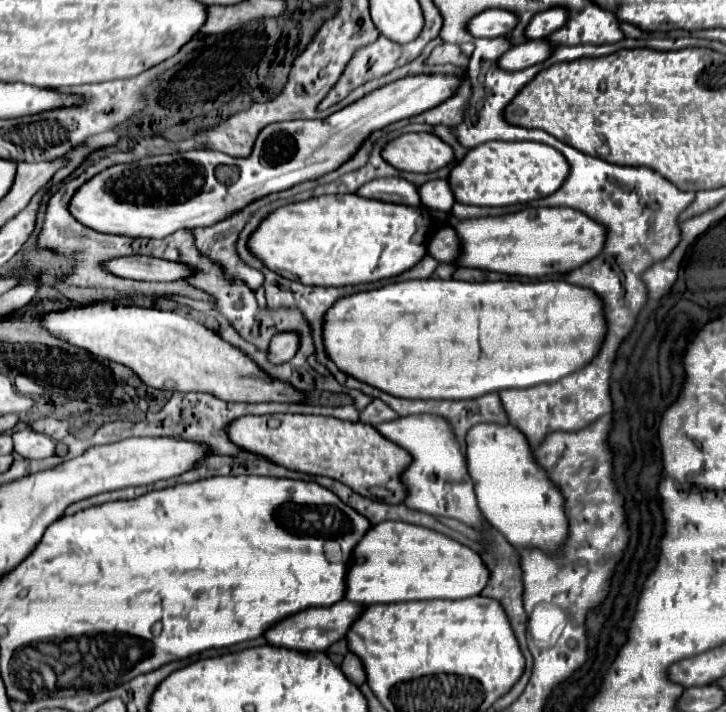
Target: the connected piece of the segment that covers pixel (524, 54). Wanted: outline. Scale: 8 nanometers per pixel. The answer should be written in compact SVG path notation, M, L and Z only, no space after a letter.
M528 40L524 44L518 44L510 50L506 50L498 58L498 68L506 70L506 72L530 68L530 66L546 60L546 56L550 56L550 48L552 46L546 40Z

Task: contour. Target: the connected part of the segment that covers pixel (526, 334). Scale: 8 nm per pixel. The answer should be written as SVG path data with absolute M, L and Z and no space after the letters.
M406 280L334 302L324 314L326 356L348 376L398 398L468 400L504 388L530 388L556 382L586 366L596 354L606 320L594 292L558 282L458 282Z

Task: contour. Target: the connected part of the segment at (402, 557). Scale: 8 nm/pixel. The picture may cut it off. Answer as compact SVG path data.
M386 522L372 526L354 546L346 572L344 598L364 606L430 598L458 600L480 594L484 584L486 566L468 546L422 526Z

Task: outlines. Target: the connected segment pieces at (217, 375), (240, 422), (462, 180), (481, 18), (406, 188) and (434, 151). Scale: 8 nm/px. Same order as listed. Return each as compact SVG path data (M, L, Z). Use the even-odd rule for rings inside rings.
M92 302L80 308L50 312L42 330L74 348L128 366L146 386L178 392L210 392L226 402L300 402L304 394L264 374L246 354L230 346L194 316L156 308Z
M276 414L276 416L242 416L232 420L226 426L226 434L232 444L236 444L242 450L250 450L256 456L262 456L278 466L284 466L294 472L304 472L312 476L328 476L332 480L338 480L346 486L350 486L354 492L362 496L372 496L372 488L384 488L390 492L390 498L384 498L390 504L400 504L406 498L404 484L400 482L400 474L404 468L412 462L410 454L402 450L400 446L388 442L380 432L362 422L344 422L330 416L306 416L306 414ZM276 418L278 426L270 426L270 420Z
M486 142L472 148L448 176L450 190L460 204L510 206L526 204L556 192L568 176L566 158L538 142Z
M490 8L474 16L466 24L466 30L474 38L498 38L498 36L508 34L516 26L516 22L518 18L512 12L506 12L502 8Z
M376 178L360 186L356 194L364 198L374 198L380 202L406 204L414 208L420 206L420 196L418 196L416 186L404 178Z
M402 134L382 148L382 158L404 172L434 172L454 160L452 148L438 136Z

